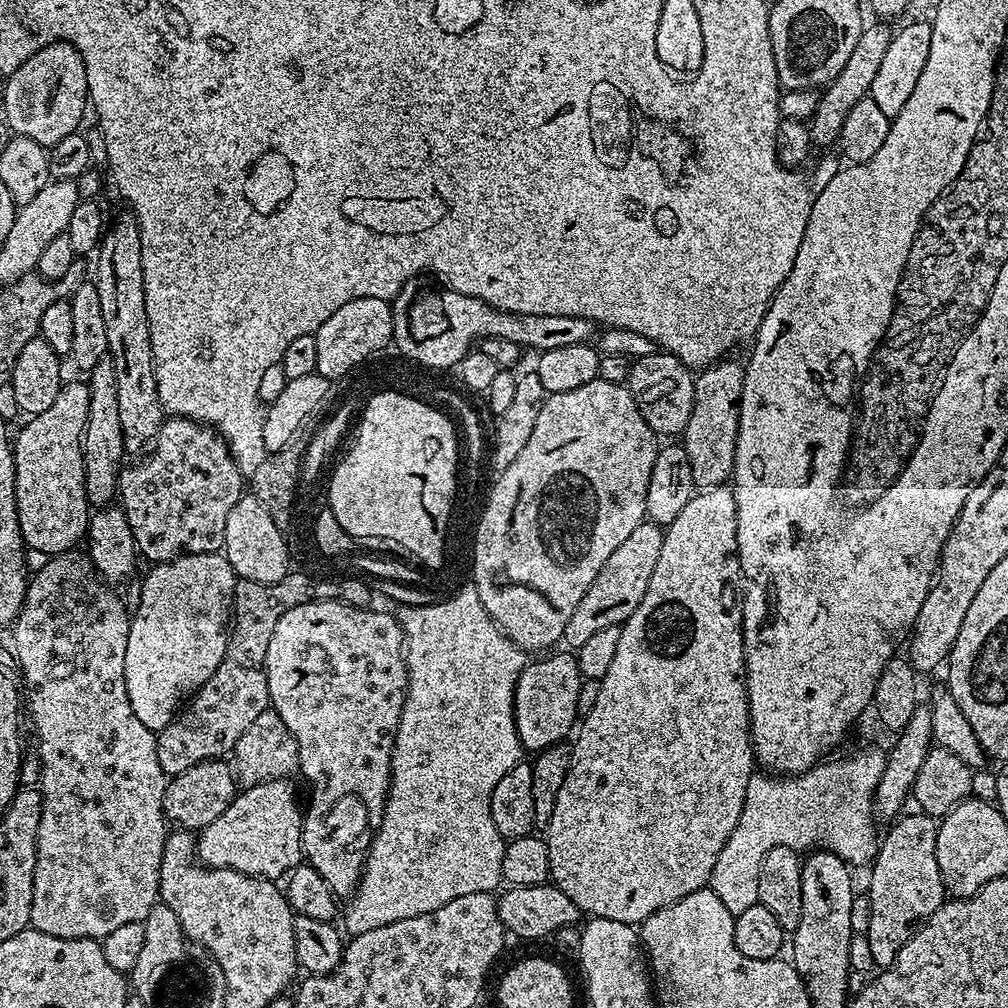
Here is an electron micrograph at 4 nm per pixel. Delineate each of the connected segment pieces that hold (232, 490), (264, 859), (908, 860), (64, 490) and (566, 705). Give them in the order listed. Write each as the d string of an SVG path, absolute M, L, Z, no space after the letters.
M173 416L160 425L156 439L137 460L140 460L137 464L129 463L121 471L118 485L118 504L130 522L137 553L148 562L163 562L189 552L221 551L226 538L226 518L246 488L245 473L232 456L227 440L209 424Z
M288 778L267 780L237 794L210 826L199 829L196 842L199 863L269 878L291 872L301 863L300 840L304 836L302 804L300 808L292 782Z
M923 814L908 815L901 815L889 827L893 828L885 836L883 833L875 857L870 864L872 877L869 878L868 889L866 889L866 895L869 898L869 928L866 935L870 942L870 950L874 953L876 968L880 970L888 970L895 965L902 946L926 920L944 905L946 899L942 874L938 870L938 854L936 853L937 821L933 817Z
M83 379L72 380L69 382L61 383L58 390L58 398L54 398L53 404L47 409L42 410L42 414L31 417L27 421L28 425L21 430L20 433L15 433L14 443L12 445L12 457L14 458L14 470L16 471L16 509L18 510L18 526L20 527L20 533L24 539L25 545L29 549L32 548L36 552L41 552L41 557L51 558L53 556L59 556L60 553L66 552L77 547L76 544L85 539L88 522L90 519L90 505L88 502L88 495L86 494L86 482L84 481L84 431L86 430L86 422L88 421L88 415L90 414L90 394L88 393L87 383Z
M567 651L555 652L548 654L553 656L548 656L545 660L533 659L525 664L516 683L514 718L518 726L518 738L523 748L532 754L549 748L552 744L567 741L578 724L576 707L580 704L580 684L582 685L580 667L575 655Z

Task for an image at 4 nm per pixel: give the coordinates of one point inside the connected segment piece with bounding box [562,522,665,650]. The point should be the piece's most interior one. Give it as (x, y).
(621, 584)

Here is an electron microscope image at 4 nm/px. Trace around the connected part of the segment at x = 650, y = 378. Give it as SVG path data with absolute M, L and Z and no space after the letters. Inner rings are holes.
M657 350L649 356L633 359L628 370L626 387L634 398L642 418L646 418L657 437L676 438L683 433L686 422L690 422L690 414L694 410L696 382L693 369L686 367L677 356Z

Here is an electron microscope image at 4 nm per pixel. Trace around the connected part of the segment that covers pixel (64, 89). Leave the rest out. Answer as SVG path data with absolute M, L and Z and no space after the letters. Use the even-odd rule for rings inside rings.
M59 40L48 44L38 54L30 54L18 70L7 73L4 84L4 116L7 124L17 136L34 138L49 150L66 134L74 134L81 127L84 111L89 111L86 66L82 54L72 44Z

